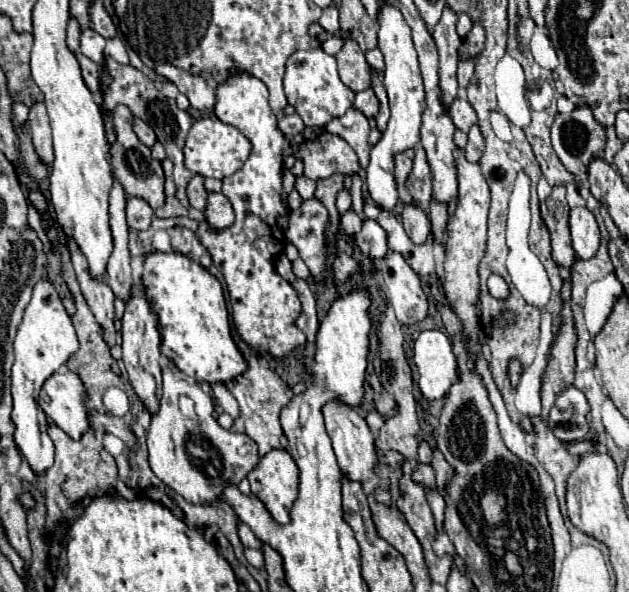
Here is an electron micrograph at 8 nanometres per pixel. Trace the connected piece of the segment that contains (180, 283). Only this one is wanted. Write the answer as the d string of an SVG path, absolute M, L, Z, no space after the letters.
M151 252L145 256L141 280L159 320L159 348L187 378L213 384L233 380L245 372L245 360L231 338L223 288L213 274L179 252Z

